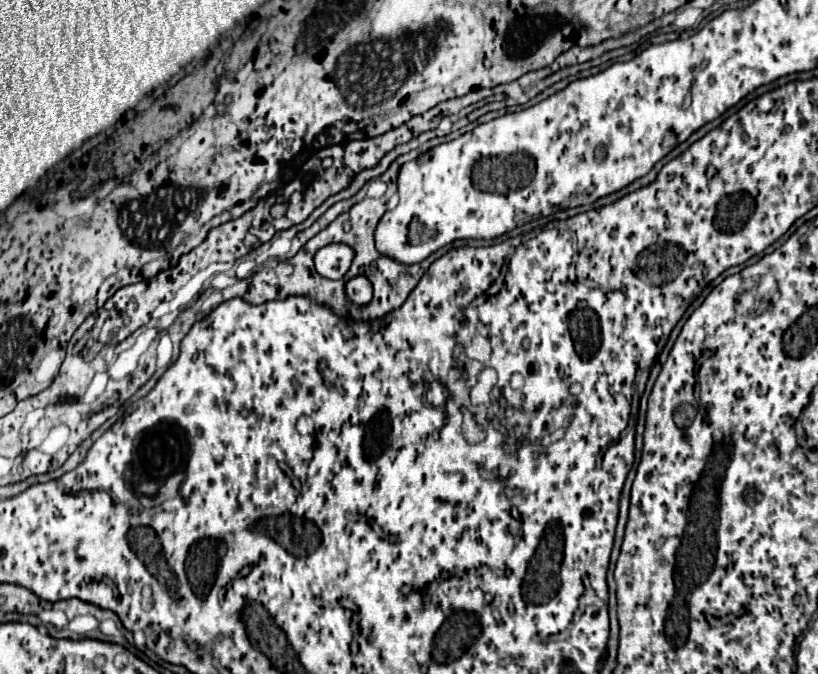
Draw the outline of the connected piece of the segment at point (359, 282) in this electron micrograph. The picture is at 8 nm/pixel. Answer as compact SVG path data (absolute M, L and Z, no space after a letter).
M349 278L347 284L345 284L345 294L347 294L347 300L357 304L357 306L367 306L371 302L371 296L373 296L373 286L369 284L369 294L363 294L363 278Z

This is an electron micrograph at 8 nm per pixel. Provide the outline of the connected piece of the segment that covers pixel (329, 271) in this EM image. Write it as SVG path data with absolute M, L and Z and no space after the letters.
M329 244L313 256L315 270L323 278L341 280L351 266L351 256L353 256L353 252L345 244Z

